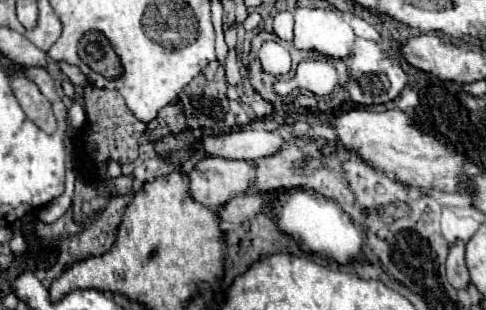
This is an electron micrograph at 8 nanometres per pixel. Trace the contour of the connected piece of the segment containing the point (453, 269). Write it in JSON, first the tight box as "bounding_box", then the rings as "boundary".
{"bounding_box":[447,242,469,290],"boundary":[[[455,242],[447,256],[447,280],[453,288],[461,290],[469,286],[469,272],[465,266],[465,242]]]}

